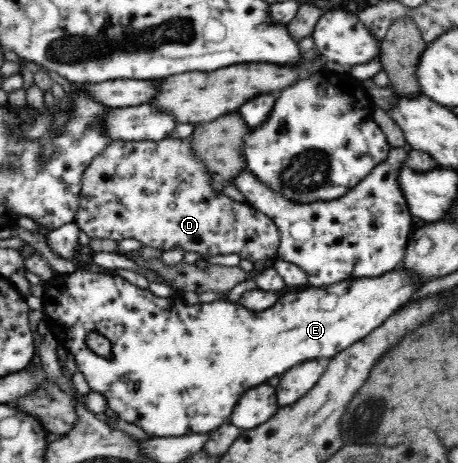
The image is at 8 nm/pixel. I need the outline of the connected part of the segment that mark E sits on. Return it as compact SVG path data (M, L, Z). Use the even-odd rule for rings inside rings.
M401 264L393 270L376 277L351 278L341 281L334 286L329 286L327 289L306 287L295 290L294 293L287 293L279 298L275 306L271 306L271 308L263 310L263 312L253 312L241 306L239 301L237 303L225 303L215 300L207 304L196 303L195 305L187 305L180 299L180 295L171 296L170 298L157 298L157 296L153 296L149 290L138 288L127 279L119 275L111 274L111 272L101 273L101 271L75 270L73 273L55 272L54 276L42 284L44 292L43 296L41 296L41 300L43 309L45 309L45 314L47 314L47 321L49 321L48 326L55 334L56 340L67 349L67 352L74 354L76 366L84 374L91 390L105 397L109 413L114 413L119 418L140 426L150 435L164 437L171 435L179 436L187 432L200 433L213 431L224 422L229 422L229 416L231 416L236 402L247 389L267 383L268 379L273 378L273 376L281 376L286 370L293 368L293 366L300 362L308 361L309 359L326 361L339 351L345 350L348 346L351 346L351 344L367 336L367 334L375 330L378 326L381 326L381 323L385 322L395 311L398 311L401 307L410 303L413 296L415 296L425 284L427 284L427 281L423 281L415 271L409 271L405 265ZM88 332L97 332L97 334L101 334L101 336L105 336L105 338L109 340L111 350L108 357L100 357L87 347L83 338Z

